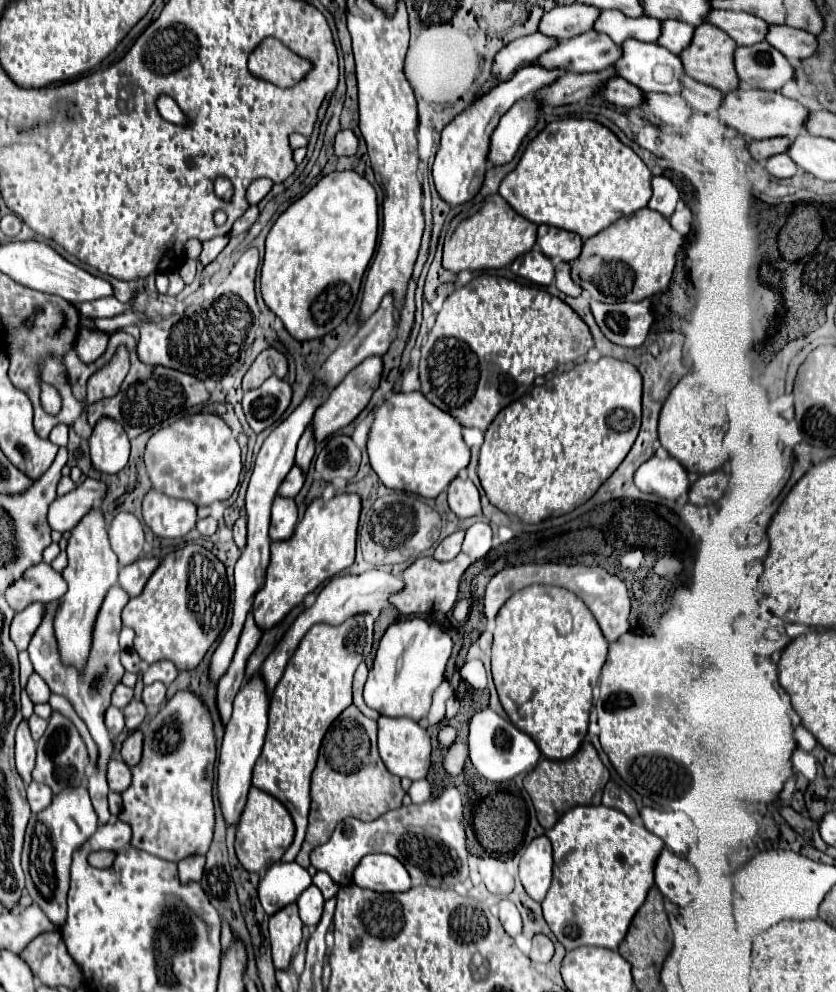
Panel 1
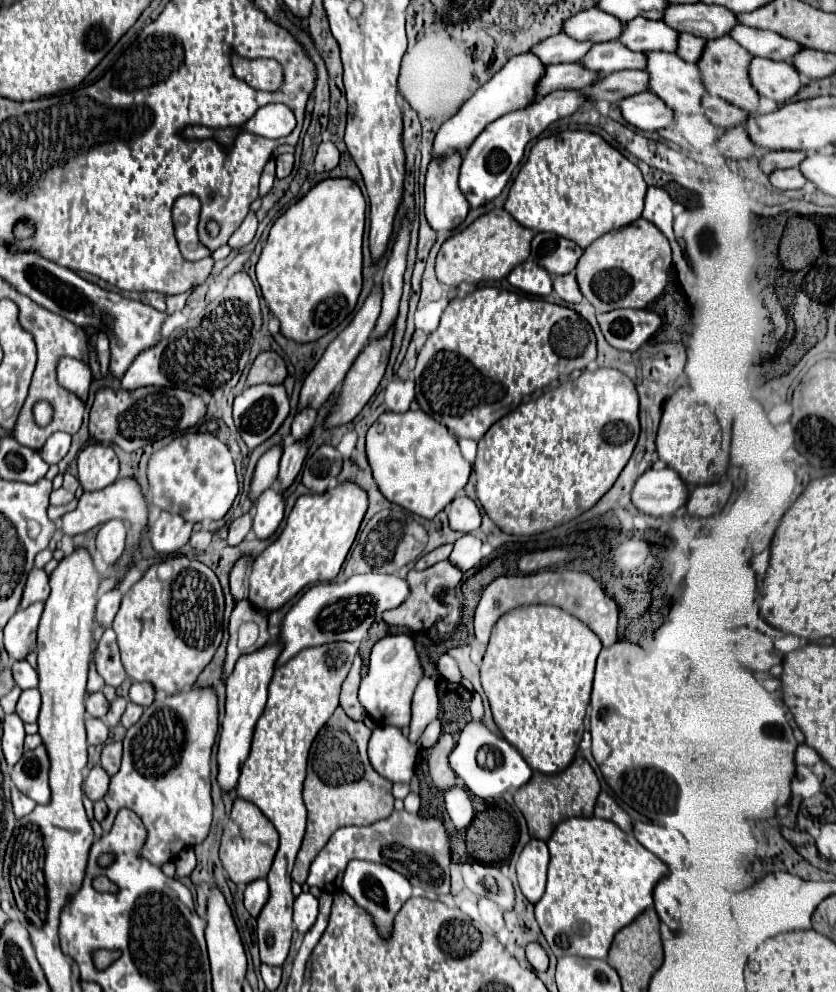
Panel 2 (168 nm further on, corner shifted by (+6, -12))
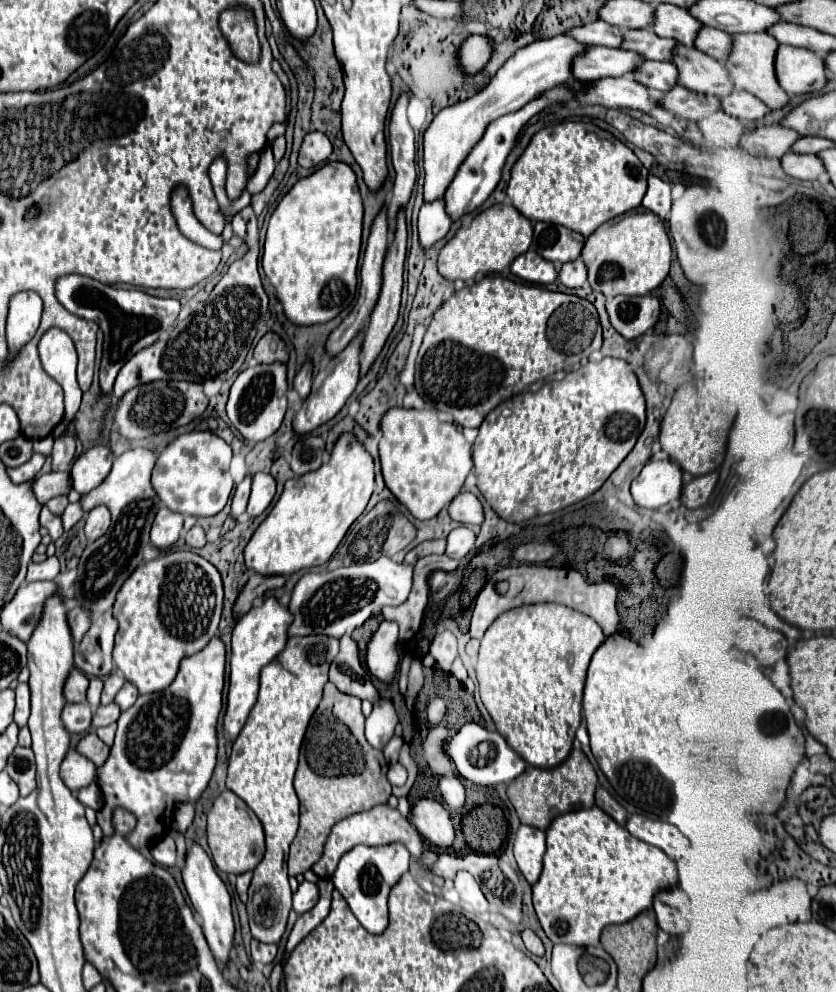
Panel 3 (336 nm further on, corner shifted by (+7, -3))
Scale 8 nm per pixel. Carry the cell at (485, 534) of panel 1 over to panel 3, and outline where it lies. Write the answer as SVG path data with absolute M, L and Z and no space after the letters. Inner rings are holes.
M461 525L447 535L445 555L449 555L451 559L463 559L473 547L475 547L475 533L469 527Z

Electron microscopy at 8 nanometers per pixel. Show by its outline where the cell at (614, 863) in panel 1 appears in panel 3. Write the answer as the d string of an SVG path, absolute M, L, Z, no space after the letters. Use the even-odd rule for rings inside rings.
M599 807L579 809L553 819L547 829L547 851L543 855L543 873L533 885L533 905L545 935L553 943L569 945L599 945L601 929L615 923L625 923L641 911L651 909L653 897L659 891L677 885L677 865L659 849L629 835Z

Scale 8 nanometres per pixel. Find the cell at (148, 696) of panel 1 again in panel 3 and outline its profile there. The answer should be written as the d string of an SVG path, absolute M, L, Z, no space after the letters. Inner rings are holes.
M111 703L111 705L99 705L97 711L93 713L91 729L105 727L105 725L109 725L109 723L115 723L117 719L119 719L119 707L115 707L115 703Z

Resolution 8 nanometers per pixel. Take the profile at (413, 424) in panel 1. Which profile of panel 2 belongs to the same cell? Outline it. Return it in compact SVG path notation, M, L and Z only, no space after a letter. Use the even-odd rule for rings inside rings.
M420 410L380 414L366 434L366 458L378 490L422 518L434 518L444 510L462 492L470 474L470 462L460 454L456 438Z

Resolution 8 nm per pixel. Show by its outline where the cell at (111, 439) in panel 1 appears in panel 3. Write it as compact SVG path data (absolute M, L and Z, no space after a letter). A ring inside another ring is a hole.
M97 445L85 451L71 469L71 487L81 495L89 493L109 475L113 459L115 457L111 449L105 445Z

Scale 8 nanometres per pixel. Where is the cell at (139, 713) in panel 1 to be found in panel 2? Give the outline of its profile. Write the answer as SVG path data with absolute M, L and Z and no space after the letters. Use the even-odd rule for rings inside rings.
M116 698L116 700L112 702L112 706L110 706L108 714L104 716L104 722L106 722L110 728L114 728L114 726L120 726L120 718L122 718L122 714L124 714L126 702L128 702L126 698Z

